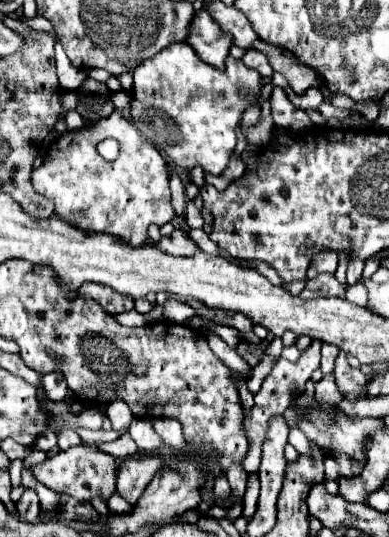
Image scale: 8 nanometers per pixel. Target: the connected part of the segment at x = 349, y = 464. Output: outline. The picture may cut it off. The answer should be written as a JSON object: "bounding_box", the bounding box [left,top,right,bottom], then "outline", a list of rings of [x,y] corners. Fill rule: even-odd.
{"bounding_box":[331,455,365,477],"outline":[[[331,455],[337,465],[339,465],[339,477],[345,477],[345,475],[359,475],[361,473],[361,467],[365,467],[365,459],[361,463],[357,463],[357,459],[347,459],[349,455]]]}

